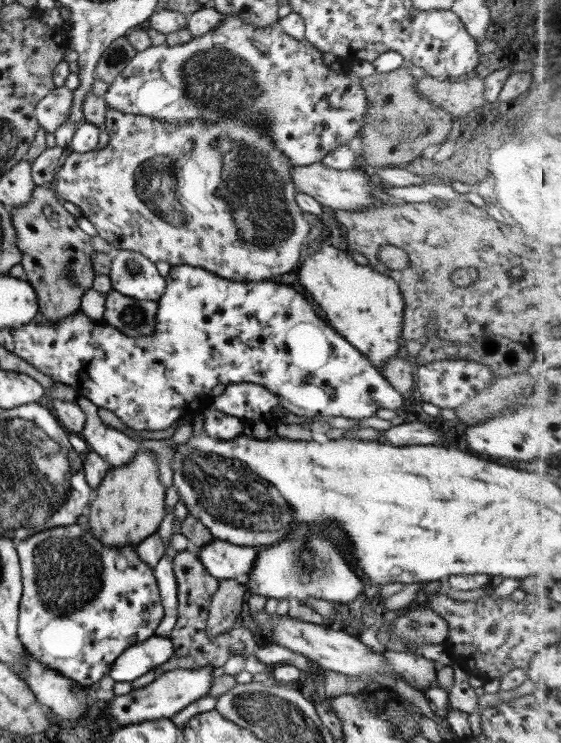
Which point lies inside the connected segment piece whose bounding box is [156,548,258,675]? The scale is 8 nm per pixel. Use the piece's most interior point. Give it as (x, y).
(193, 648)

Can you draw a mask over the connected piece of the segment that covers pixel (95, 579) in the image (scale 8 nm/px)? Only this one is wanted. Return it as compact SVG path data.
M77 523L46 529L18 540L16 551L23 591L17 633L34 660L88 688L109 674L114 660L122 656L129 645L144 642L155 635L166 610L159 597L153 568L138 556L135 548L131 544L118 548L106 546Z

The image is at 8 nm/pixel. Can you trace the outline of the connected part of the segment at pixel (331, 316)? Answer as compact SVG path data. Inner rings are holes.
M312 242L308 248L308 258L302 258L297 268L300 268L300 284L324 310L329 326L364 354L377 369L383 368L385 362L396 356L405 319L405 302L393 278L379 273L370 265L356 263L348 251L326 246L324 242Z

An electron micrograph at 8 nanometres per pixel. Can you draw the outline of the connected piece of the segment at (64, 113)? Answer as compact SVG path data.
M65 86L51 90L35 106L35 115L45 132L55 130L68 120L72 106L73 91Z

